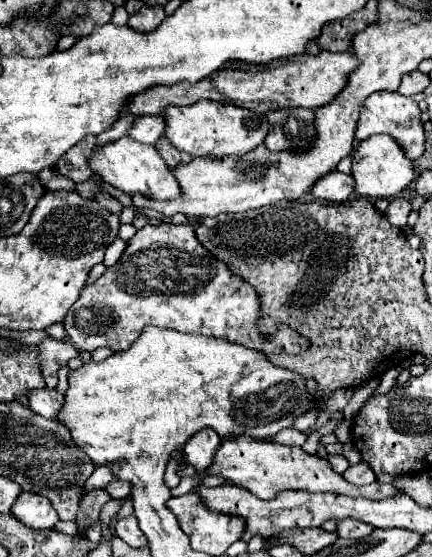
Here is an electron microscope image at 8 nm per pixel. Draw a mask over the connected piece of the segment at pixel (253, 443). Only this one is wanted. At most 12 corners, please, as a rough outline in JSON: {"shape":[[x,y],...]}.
{"shape":[[223,440],[209,474],[261,500],[285,490],[383,500],[391,484],[351,486],[301,448]]}

